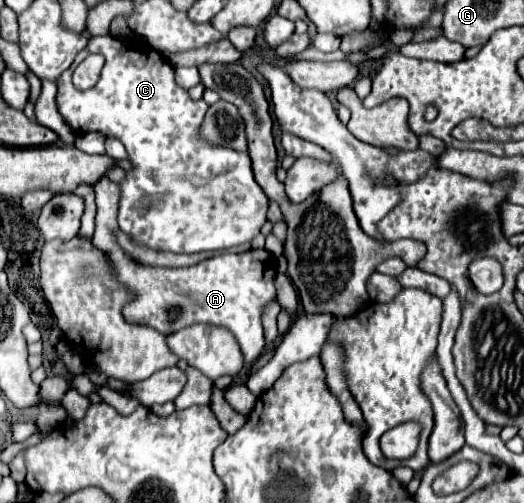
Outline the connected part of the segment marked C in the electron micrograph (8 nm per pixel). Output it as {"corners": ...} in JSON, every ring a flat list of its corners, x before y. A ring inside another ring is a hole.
{"corners":[[105,35,105,37,91,37,87,47,75,57,73,65,63,71,63,75,57,79,57,111,61,113,61,117,65,119,65,123,69,127,73,127,73,131,77,133,89,133,89,131,99,131,107,137,117,137,127,153,129,153,129,159,131,163,135,165,133,171,127,173,125,181,119,183,121,185,121,203,119,203,119,229,127,235,131,235,137,243,141,245,147,245,147,247,153,247,153,249,159,249,159,251,173,251,173,253,199,253,199,251,215,251,215,249,227,249,227,247,233,247,233,245,241,245,241,243,247,243,251,241,259,231,261,227,267,223,267,209,269,209,269,199,267,195,263,193,263,189,257,185,255,177,253,177,253,171,251,171,251,159,247,153,237,153,237,151,231,151,231,149,225,149,225,147,211,147,207,143,203,143,199,137,197,137,197,131,199,131,199,123,203,121,203,115,207,111,207,103,205,101,193,101,187,93,187,89,179,87,173,79,173,67,161,57,161,53,157,53,151,45,147,45,145,41,137,41,137,39,117,39,117,37,111,37,111,35],[91,53,99,53,105,57,105,65,103,65,103,71,101,71,101,77,97,81,95,87,91,89,85,89,85,91,79,91,73,87,71,83,71,75,75,71,75,67]]}

